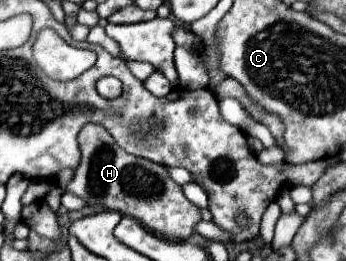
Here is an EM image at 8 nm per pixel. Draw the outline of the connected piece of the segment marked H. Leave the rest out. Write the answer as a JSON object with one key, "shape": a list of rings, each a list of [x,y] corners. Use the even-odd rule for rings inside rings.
{"shape":[[[85,125],[79,133],[81,163],[75,177],[65,187],[67,193],[81,197],[89,207],[103,207],[135,217],[147,231],[161,235],[167,241],[185,241],[195,235],[195,225],[201,221],[199,207],[195,207],[169,177],[167,167],[139,159],[119,149],[113,137],[101,125]]]}

